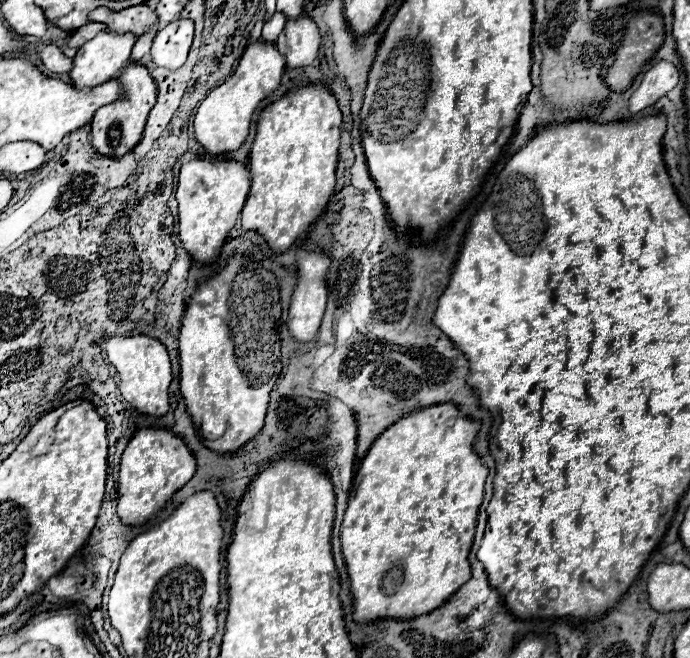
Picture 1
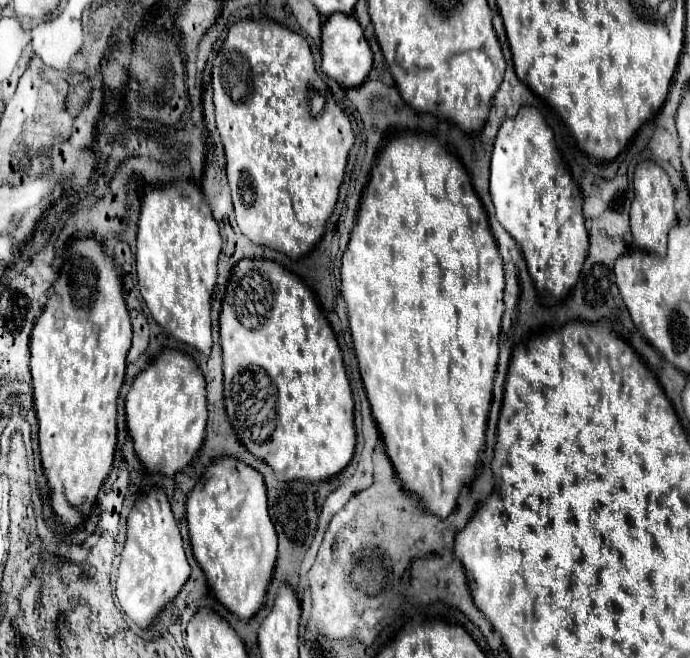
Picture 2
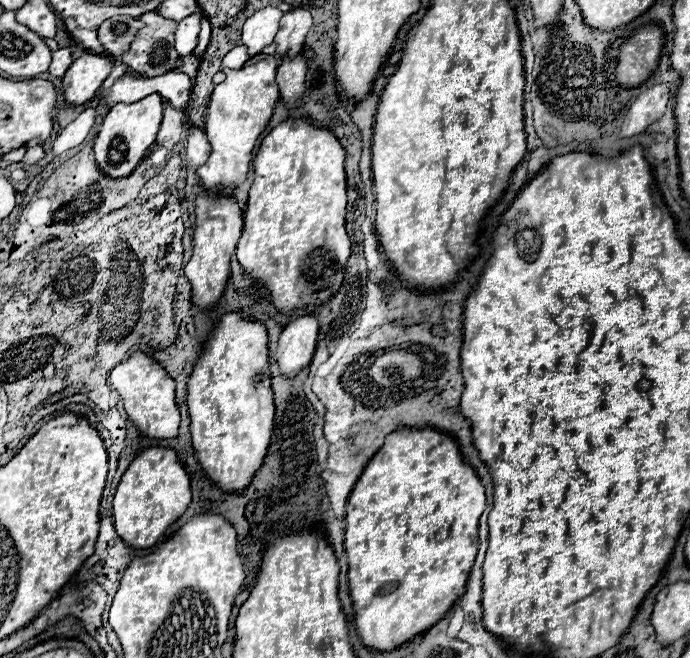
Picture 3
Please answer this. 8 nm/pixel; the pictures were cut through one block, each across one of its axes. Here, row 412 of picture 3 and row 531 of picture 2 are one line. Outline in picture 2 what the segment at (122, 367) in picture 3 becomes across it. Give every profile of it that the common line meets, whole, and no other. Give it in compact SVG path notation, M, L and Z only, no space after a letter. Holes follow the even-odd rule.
M152 490L136 500L136 504L128 516L126 532L128 532L128 538L126 538L122 560L118 566L116 596L120 600L122 610L134 624L138 624L140 628L152 628L156 616L182 592L184 584L190 578L190 564L186 562L186 554L182 548L182 536L180 536L176 520L174 520L174 514L170 510L170 502L162 490Z

